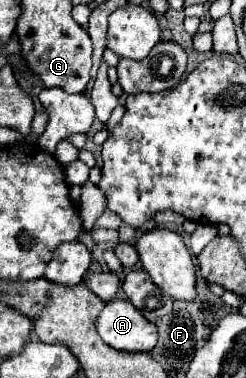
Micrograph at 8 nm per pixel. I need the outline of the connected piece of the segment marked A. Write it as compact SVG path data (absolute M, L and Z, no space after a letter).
M112 299L106 303L96 319L96 331L110 347L118 351L148 353L158 339L156 325L146 321L130 301L122 299Z

